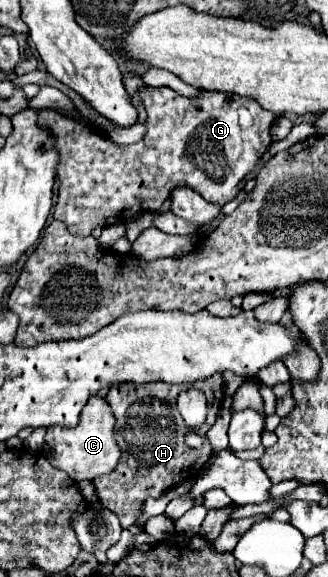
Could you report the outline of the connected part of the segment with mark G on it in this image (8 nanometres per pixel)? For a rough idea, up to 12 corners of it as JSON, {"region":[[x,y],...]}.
{"region":[[206,90],[138,92],[136,146],[62,118],[54,218],[76,236],[160,208],[224,206],[274,114]]}

